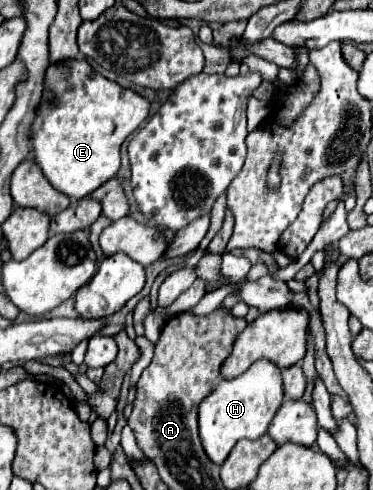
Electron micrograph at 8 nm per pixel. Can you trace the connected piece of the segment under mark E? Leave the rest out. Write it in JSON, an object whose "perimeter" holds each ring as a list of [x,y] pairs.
{"perimeter":[[[70,58],[68,62],[54,62],[46,68],[44,90],[52,94],[50,100],[44,100],[36,120],[32,122],[32,154],[48,182],[70,198],[84,198],[106,180],[110,180],[120,168],[120,146],[132,134],[142,120],[148,116],[148,100],[126,90],[116,82],[106,80],[84,58]]]}

